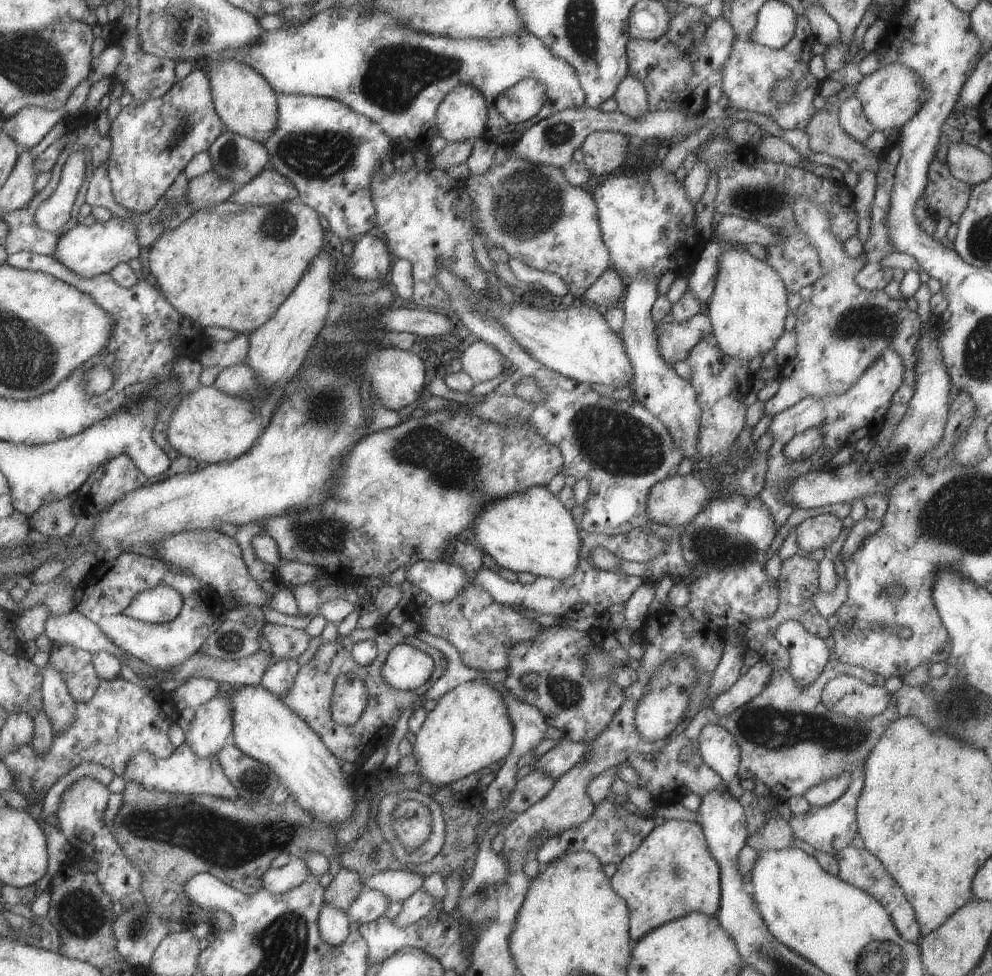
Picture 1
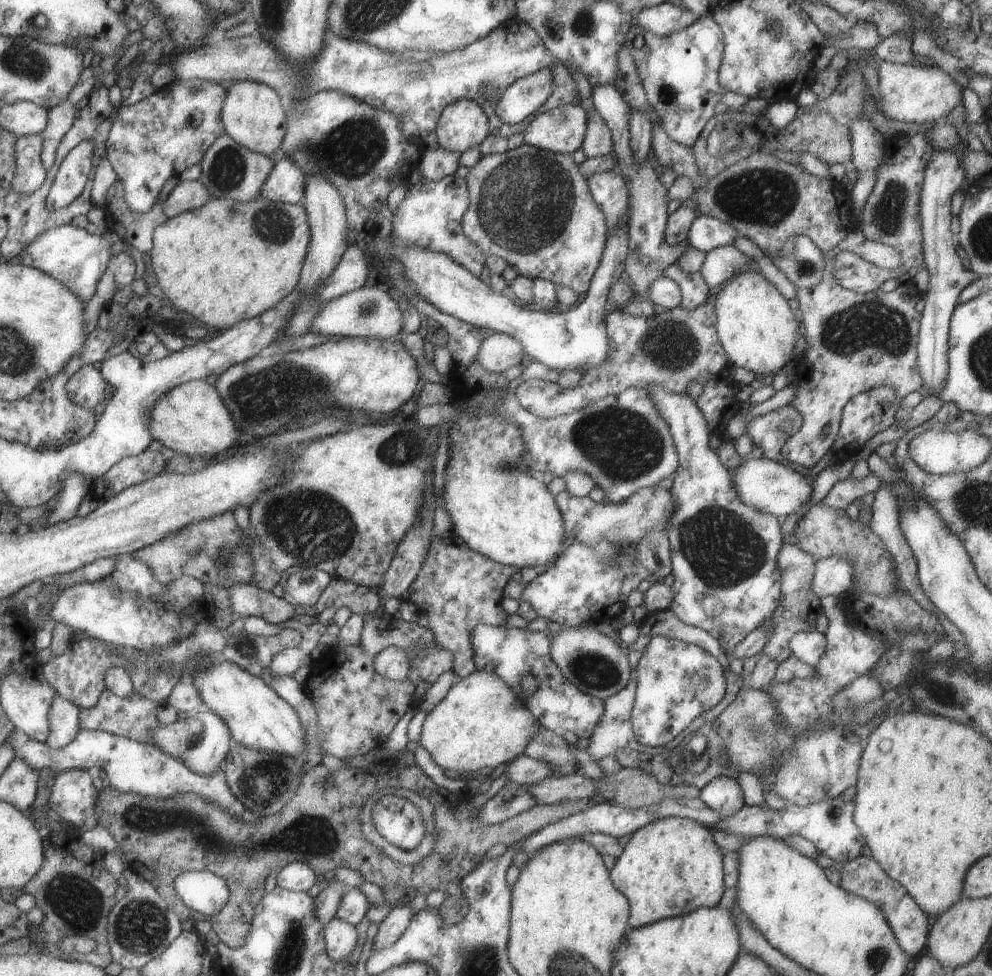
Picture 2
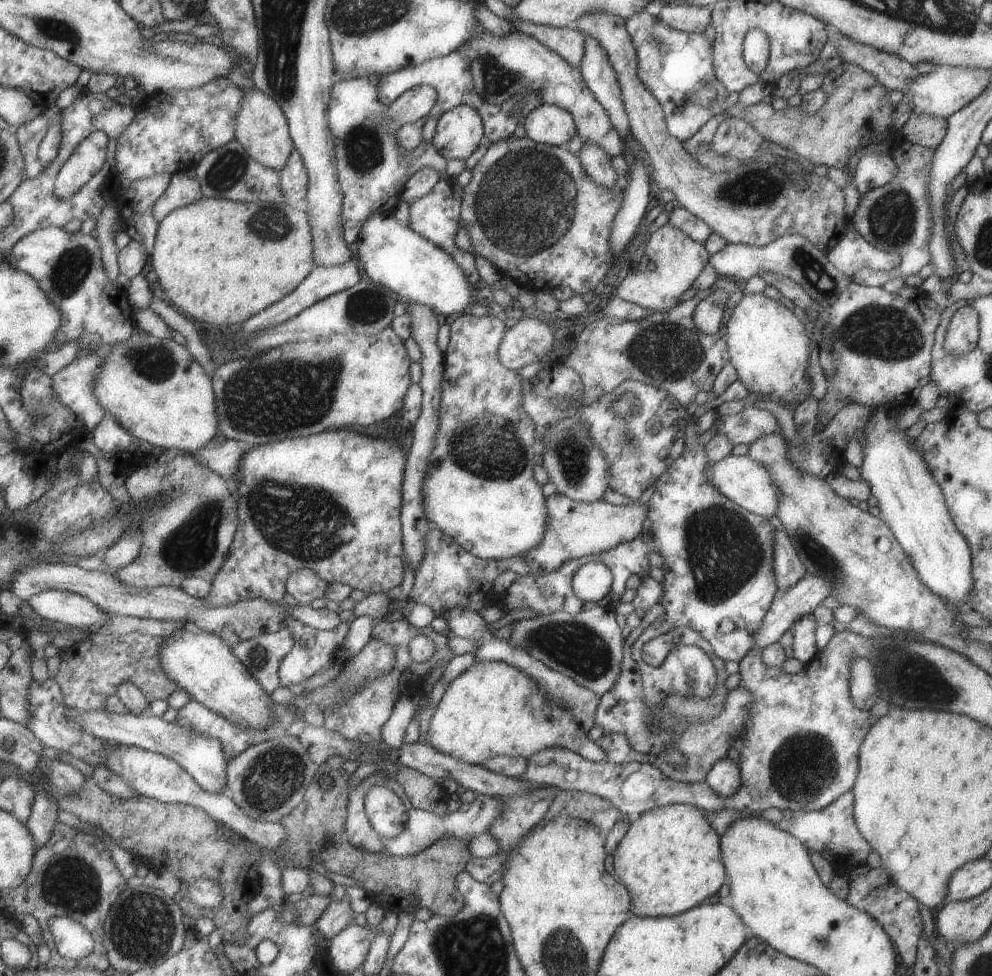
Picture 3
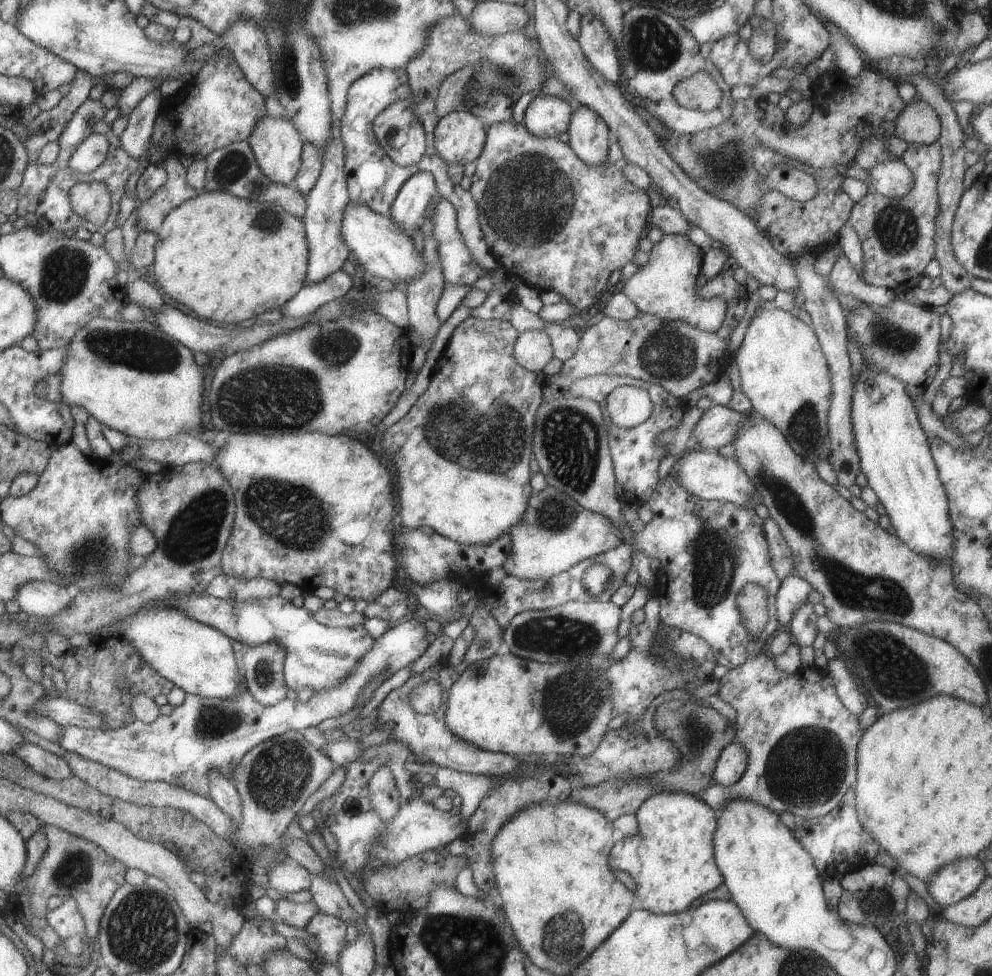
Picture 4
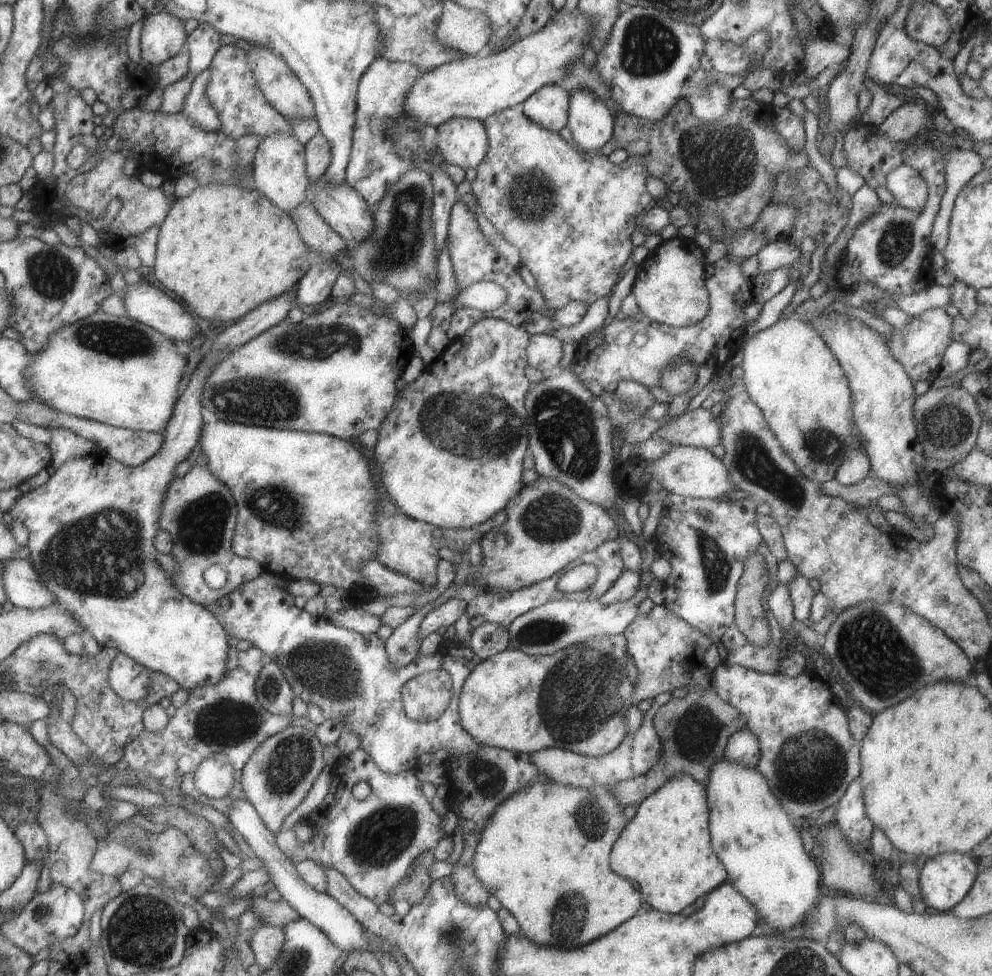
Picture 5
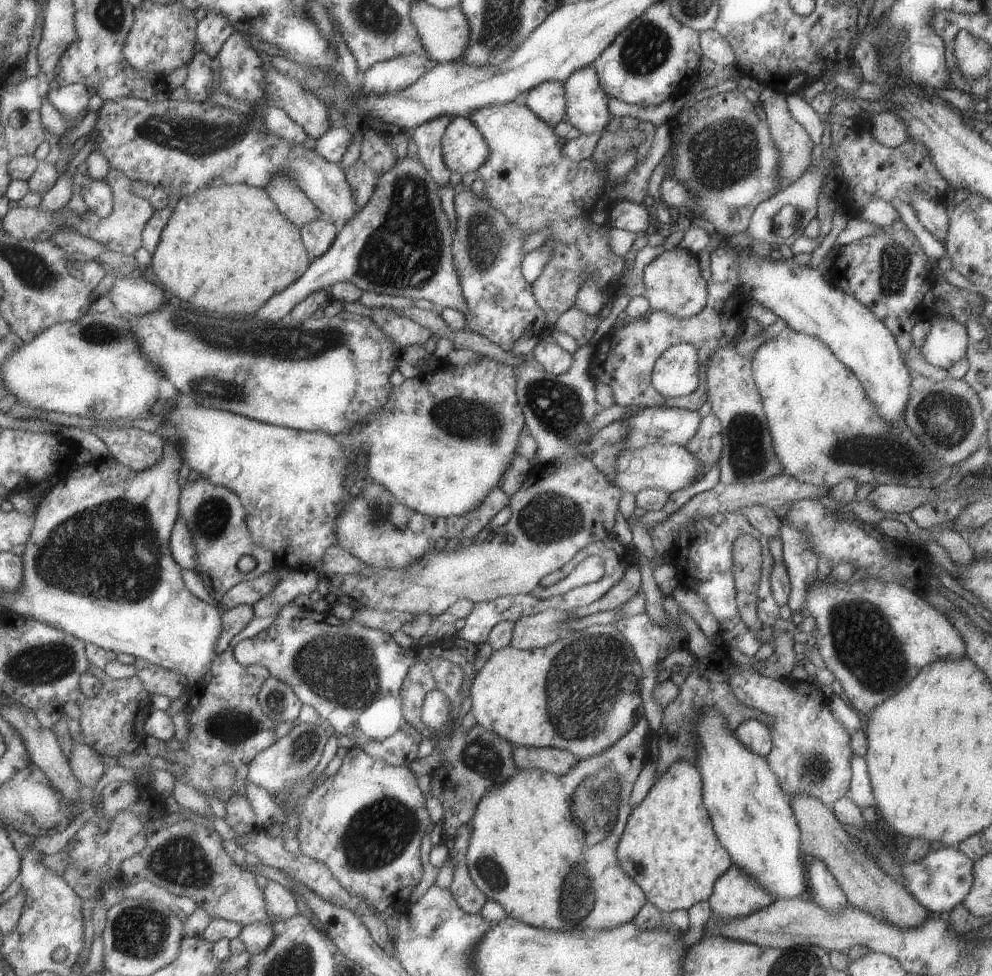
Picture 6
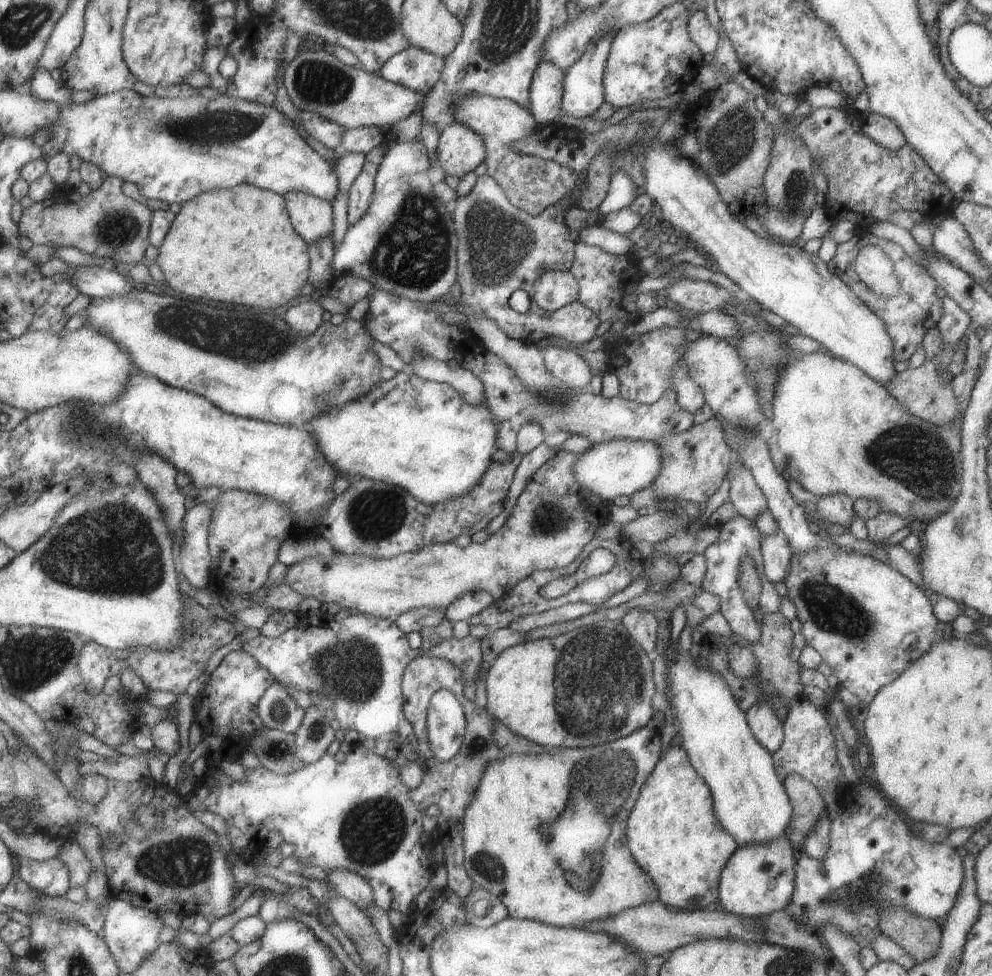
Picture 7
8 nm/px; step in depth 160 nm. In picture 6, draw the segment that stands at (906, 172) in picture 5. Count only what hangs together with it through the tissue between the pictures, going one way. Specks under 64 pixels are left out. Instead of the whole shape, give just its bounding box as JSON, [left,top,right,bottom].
[909,191,949,244]

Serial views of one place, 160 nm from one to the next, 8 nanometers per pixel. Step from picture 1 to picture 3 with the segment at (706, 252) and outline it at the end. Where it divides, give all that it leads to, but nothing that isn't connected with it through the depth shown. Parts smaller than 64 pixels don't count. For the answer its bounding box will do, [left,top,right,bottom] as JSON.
[708,234,852,308]

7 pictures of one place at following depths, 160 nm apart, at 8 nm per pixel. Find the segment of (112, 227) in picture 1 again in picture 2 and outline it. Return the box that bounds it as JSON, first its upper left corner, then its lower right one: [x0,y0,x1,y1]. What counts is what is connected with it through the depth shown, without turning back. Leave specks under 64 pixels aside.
[18,223,128,304]

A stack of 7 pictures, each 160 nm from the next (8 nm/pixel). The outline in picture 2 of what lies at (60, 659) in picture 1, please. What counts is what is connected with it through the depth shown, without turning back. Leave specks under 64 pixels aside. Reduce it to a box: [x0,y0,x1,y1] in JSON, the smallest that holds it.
[40,617,283,709]

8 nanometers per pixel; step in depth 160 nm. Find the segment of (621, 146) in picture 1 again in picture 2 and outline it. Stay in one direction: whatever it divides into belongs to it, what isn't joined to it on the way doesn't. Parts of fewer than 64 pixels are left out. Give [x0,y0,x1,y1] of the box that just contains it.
[578,99,613,157]

